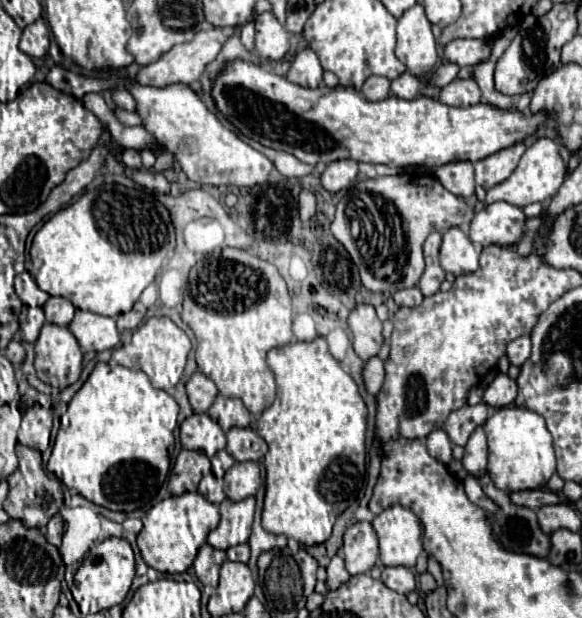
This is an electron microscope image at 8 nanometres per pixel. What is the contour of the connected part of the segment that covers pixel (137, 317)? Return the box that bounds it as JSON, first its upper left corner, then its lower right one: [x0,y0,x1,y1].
[117,301,147,331]

